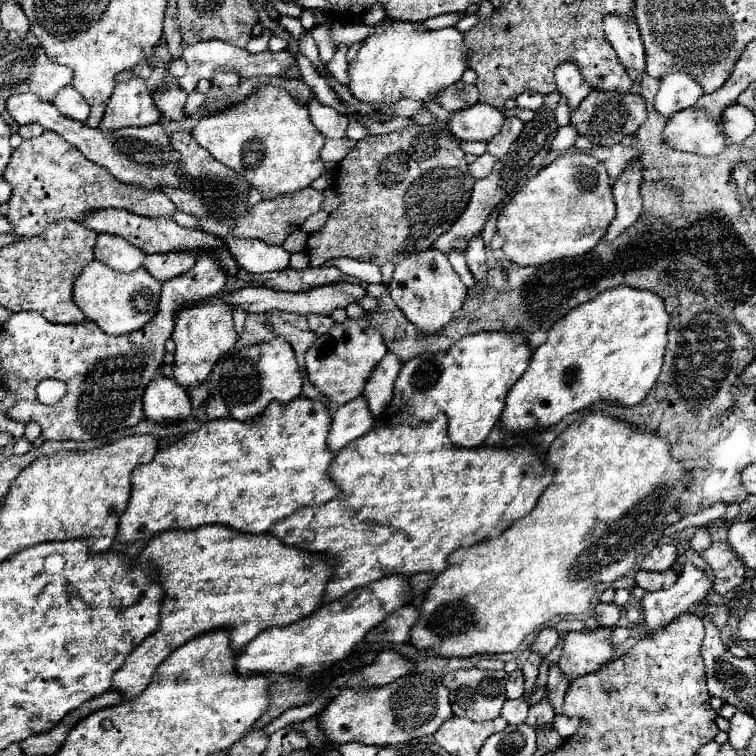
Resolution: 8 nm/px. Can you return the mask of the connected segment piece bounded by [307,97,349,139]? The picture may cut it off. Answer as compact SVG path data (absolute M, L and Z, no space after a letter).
M315 97L307 103L309 113L311 113L311 121L313 125L325 135L325 137L333 137L333 139L343 139L349 119L339 115L333 107L321 105Z

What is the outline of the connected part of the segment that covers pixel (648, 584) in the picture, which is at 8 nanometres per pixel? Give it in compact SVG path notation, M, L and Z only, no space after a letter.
M639 569L635 573L635 583L643 587L645 591L659 591L659 589L669 589L677 581L677 571L667 569L667 571L645 571Z

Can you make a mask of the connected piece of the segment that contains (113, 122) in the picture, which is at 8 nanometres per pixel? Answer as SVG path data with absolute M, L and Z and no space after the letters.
M133 77L129 81L115 85L111 101L107 103L105 115L99 123L99 129L115 131L131 125L143 127L143 125L157 123L159 119L161 119L161 111L153 103L145 79Z

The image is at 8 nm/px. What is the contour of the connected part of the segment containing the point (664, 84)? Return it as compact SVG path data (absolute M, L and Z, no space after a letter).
M671 73L661 79L653 107L657 113L671 117L677 111L693 107L701 95L703 89L699 89L699 83L693 81L693 77L687 73Z

